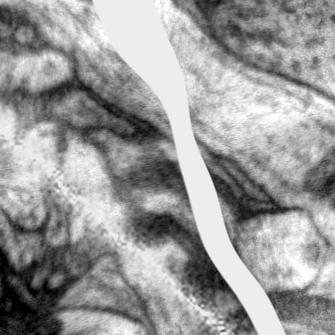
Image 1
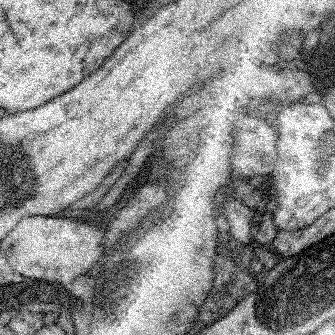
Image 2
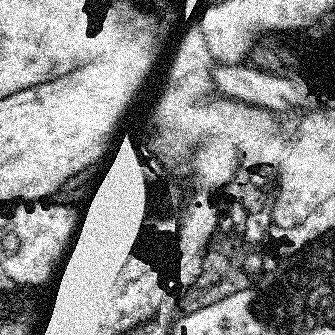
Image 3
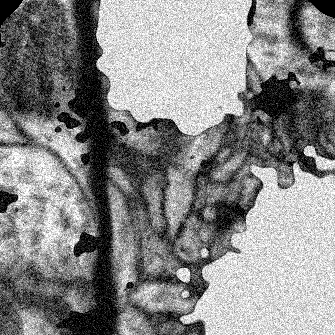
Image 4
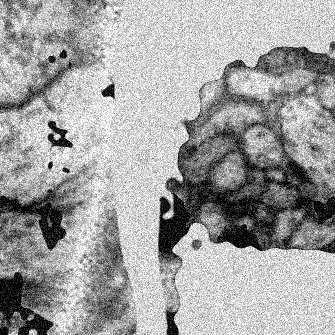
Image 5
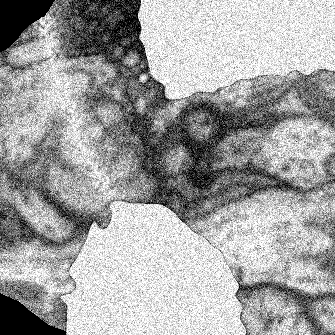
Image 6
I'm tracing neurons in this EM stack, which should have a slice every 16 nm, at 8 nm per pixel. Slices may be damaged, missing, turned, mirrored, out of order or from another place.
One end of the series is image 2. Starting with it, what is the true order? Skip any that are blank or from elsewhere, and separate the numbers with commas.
2, 1, 4, 3, 5, 6

